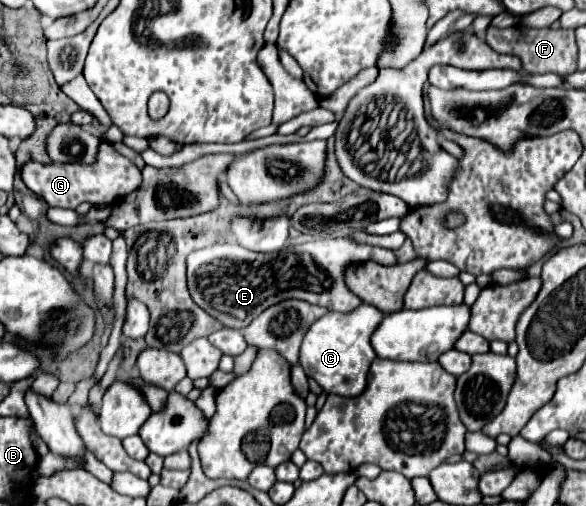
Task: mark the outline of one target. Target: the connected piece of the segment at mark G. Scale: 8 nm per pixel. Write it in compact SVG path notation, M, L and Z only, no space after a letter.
M102 140L102 144L98 146L96 160L92 164L26 162L22 166L22 180L28 186L28 190L34 192L38 198L42 198L48 206L60 206L60 208L72 208L74 210L82 202L88 202L92 206L116 204L120 198L124 198L130 192L140 188L142 172L132 160L118 154L110 142Z

